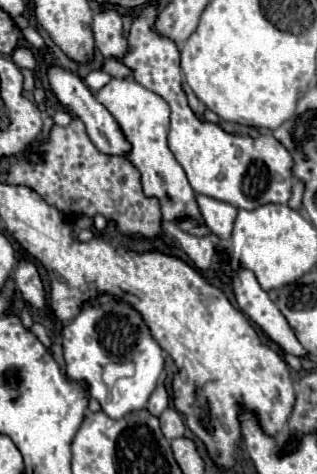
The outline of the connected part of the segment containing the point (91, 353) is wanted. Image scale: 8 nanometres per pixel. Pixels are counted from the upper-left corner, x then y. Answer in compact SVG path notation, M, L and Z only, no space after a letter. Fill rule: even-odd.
M101 296L97 306L85 304L81 314L63 328L63 350L67 376L79 382L85 380L89 384L89 394L99 400L109 418L123 418L127 412L143 410L151 392L157 388L165 364L163 350L153 340L143 318L129 304L117 302L111 296ZM109 362L135 362L137 372L135 376L125 378L123 386L107 390L107 386L101 384L101 372Z

